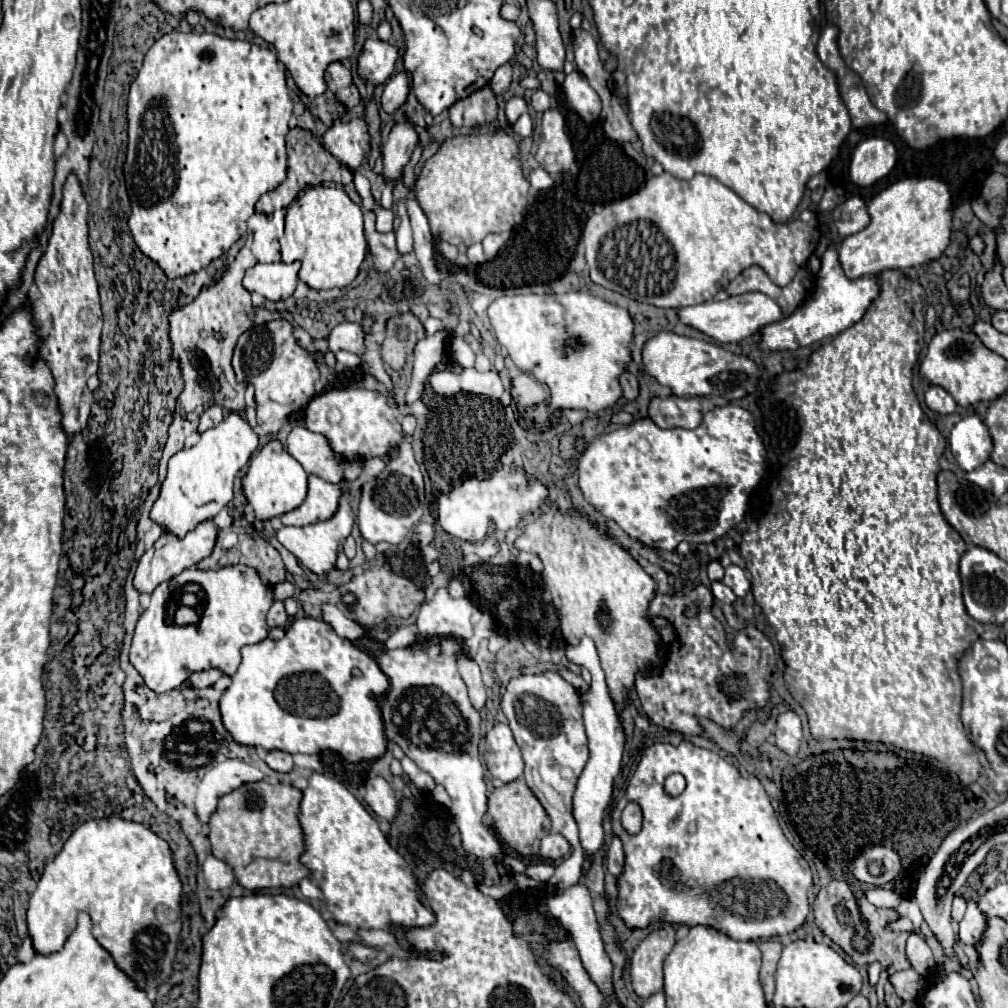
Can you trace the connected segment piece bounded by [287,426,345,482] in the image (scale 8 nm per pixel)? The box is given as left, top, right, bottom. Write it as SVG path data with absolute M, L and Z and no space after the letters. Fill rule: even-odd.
M293 428L287 438L287 452L305 468L307 474L315 474L329 482L343 480L345 462L339 460L321 434L313 434L307 428Z

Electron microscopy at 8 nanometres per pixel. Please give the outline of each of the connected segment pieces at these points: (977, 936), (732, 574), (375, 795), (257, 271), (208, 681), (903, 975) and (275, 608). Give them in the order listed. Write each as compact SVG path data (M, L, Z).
M969 900L965 918L959 922L959 942L973 948L979 946L979 940L983 940L985 928L987 928L987 916L983 916L975 900Z
M731 564L725 568L725 578L723 578L723 584L727 584L739 598L743 598L749 590L751 590L751 582L749 582L749 576L743 568Z
M373 776L367 780L365 784L365 802L369 804L369 808L379 816L385 818L387 822L395 820L395 812L399 812L393 788L389 786L389 782L381 776Z
M301 262L293 264L255 264L245 272L243 286L249 292L257 292L271 302L287 300L297 288L297 272Z
M209 668L209 670L201 670L201 672L191 674L189 682L191 682L195 688L207 688L207 686L213 686L221 676L223 676L223 672L219 672L217 668Z
M911 968L893 974L891 982L903 1000L917 1000L919 994L927 990L927 978L923 974L917 974Z
M275 600L273 606L269 608L267 624L269 624L271 628L287 628L287 626L289 626L289 616L287 616L285 606L283 606L281 600Z

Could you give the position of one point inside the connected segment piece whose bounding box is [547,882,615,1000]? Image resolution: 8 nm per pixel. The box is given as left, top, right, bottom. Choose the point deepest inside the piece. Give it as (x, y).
(573, 908)

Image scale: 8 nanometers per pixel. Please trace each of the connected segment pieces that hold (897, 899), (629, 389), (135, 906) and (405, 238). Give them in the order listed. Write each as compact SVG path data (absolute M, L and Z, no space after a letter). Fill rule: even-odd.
M875 887L869 889L865 893L867 900L877 906L877 908L897 908L903 900L903 896L895 890L885 889L882 887Z
M625 372L621 376L621 386L623 386L623 394L627 402L633 402L639 396L639 380L631 372Z
M105 816L79 824L61 852L45 866L39 884L31 894L27 924L35 950L41 954L59 950L67 936L75 930L79 912L87 912L91 916L93 936L103 942L103 948L109 950L117 966L141 988L153 990L165 982L171 974L181 934L181 880L173 866L169 844L147 826L117 816ZM157 908L167 908L173 914L155 914Z
M399 204L397 212L401 216L401 226L397 228L397 250L399 254L409 254L413 252L413 236L411 236L411 224L409 224L405 204Z

